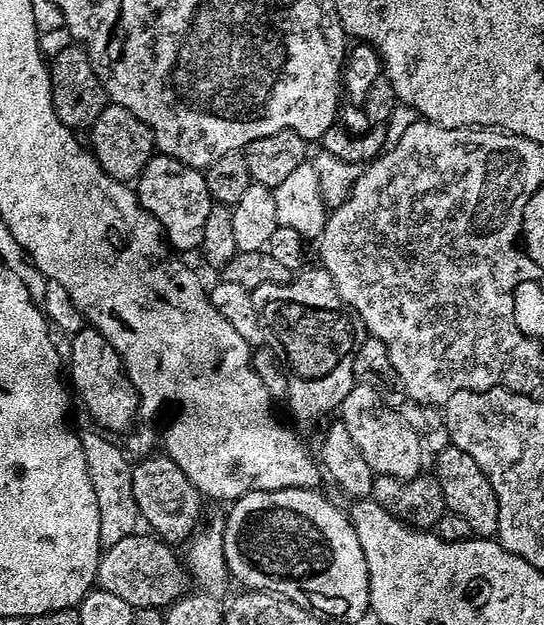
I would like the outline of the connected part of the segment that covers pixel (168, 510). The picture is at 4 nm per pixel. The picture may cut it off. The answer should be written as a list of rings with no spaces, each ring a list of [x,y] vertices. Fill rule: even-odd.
[[[151,455],[135,460],[132,465],[132,495],[136,495],[139,518],[151,525],[153,532],[167,543],[185,542],[199,528],[203,520],[203,494],[180,471],[180,467],[168,455]]]

